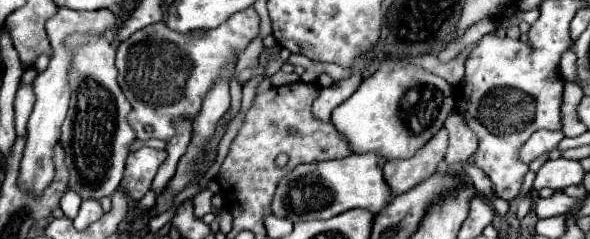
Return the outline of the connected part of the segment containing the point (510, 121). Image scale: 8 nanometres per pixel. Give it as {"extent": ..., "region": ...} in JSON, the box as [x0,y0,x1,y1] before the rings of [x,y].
{"extent":[456,25,572,201],"region":[[[532,25],[530,27],[530,41],[532,41],[532,47],[528,47],[522,41],[514,41],[510,37],[500,39],[496,33],[484,35],[478,41],[476,49],[466,59],[464,89],[460,87],[456,91],[456,111],[462,117],[464,125],[470,127],[474,131],[474,135],[478,137],[478,149],[474,153],[474,165],[488,175],[494,191],[506,201],[512,201],[518,195],[523,178],[529,171],[529,166],[519,160],[518,153],[520,153],[522,145],[538,129],[550,129],[550,131],[562,129],[560,107],[562,107],[564,83],[562,83],[562,79],[556,77],[556,69],[558,69],[560,55],[566,49],[570,49],[572,39],[568,35],[568,29],[566,31],[534,29],[534,25]]]}

